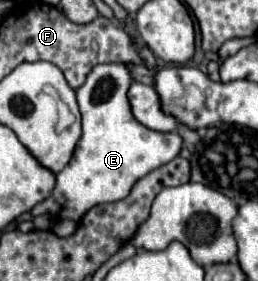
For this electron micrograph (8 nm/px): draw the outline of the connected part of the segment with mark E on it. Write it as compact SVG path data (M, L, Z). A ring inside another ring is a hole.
M100 63L88 73L88 79L76 91L82 113L82 137L70 163L56 175L54 193L32 209L34 217L48 213L58 219L80 221L94 205L124 199L138 179L170 163L180 153L182 137L178 133L152 131L134 119L128 101L130 85L132 75L126 63Z

